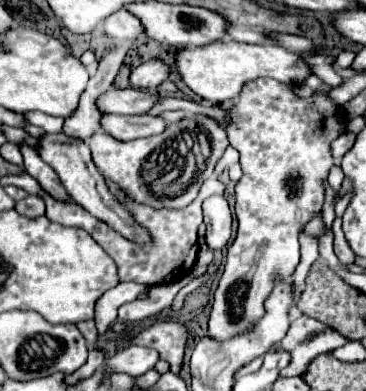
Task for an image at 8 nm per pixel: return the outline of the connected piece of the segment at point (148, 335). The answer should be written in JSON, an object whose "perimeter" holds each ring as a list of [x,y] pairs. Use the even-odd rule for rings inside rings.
{"perimeter":[[[156,321],[154,325],[146,327],[138,337],[124,343],[120,349],[126,349],[130,345],[150,347],[156,349],[160,359],[168,361],[170,371],[174,375],[180,375],[182,363],[184,363],[184,349],[188,343],[188,327],[178,321]]]}

